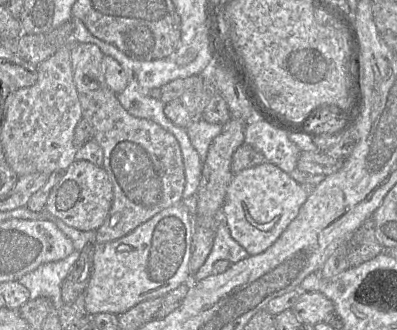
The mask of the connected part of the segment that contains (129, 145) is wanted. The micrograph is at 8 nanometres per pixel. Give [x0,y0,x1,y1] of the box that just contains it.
[71,43,185,243]

